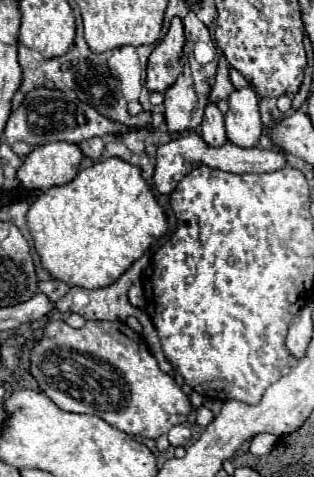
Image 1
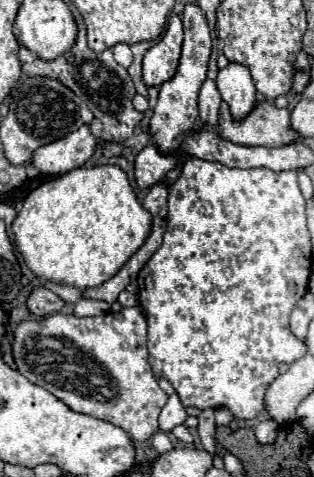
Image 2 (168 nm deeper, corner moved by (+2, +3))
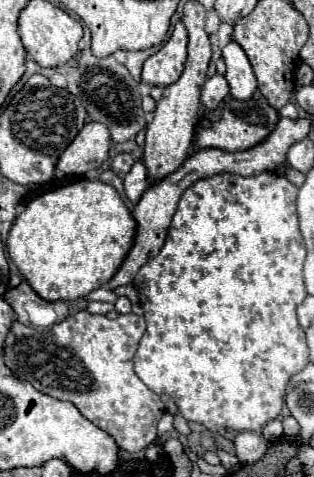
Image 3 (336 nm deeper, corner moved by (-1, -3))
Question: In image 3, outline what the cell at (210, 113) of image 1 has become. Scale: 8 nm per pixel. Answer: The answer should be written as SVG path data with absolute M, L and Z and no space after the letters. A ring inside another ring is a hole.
M217 73L217 75L213 75L205 81L205 85L201 89L201 103L203 103L205 109L215 109L227 93L229 93L227 81L225 81L223 75Z

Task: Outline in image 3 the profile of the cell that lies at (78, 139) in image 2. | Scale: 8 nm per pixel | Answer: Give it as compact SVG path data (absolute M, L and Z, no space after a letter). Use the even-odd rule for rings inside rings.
M87 123L73 143L61 153L55 169L65 175L83 175L97 169L109 155L111 135L103 123Z

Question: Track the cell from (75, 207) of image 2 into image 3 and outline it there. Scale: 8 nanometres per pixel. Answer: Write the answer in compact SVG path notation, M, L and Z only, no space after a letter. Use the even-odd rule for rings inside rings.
M81 179L33 199L11 227L7 251L45 301L73 301L109 283L127 257L131 239L135 239L135 217L115 187L99 179Z

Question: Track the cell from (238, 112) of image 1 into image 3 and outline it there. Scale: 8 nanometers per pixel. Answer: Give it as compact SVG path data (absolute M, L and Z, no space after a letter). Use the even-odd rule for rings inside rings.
M231 41L225 49L223 49L223 59L227 63L227 73L225 79L229 83L229 93L233 99L251 99L253 93L257 91L257 79L253 75L251 63L247 59L247 55L243 53L243 49Z

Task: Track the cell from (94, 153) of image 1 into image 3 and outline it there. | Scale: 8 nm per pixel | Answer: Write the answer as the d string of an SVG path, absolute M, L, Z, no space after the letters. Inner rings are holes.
M119 153L119 155L115 155L115 159L111 163L111 169L119 175L125 175L133 167L133 163L135 163L135 159L129 153Z

